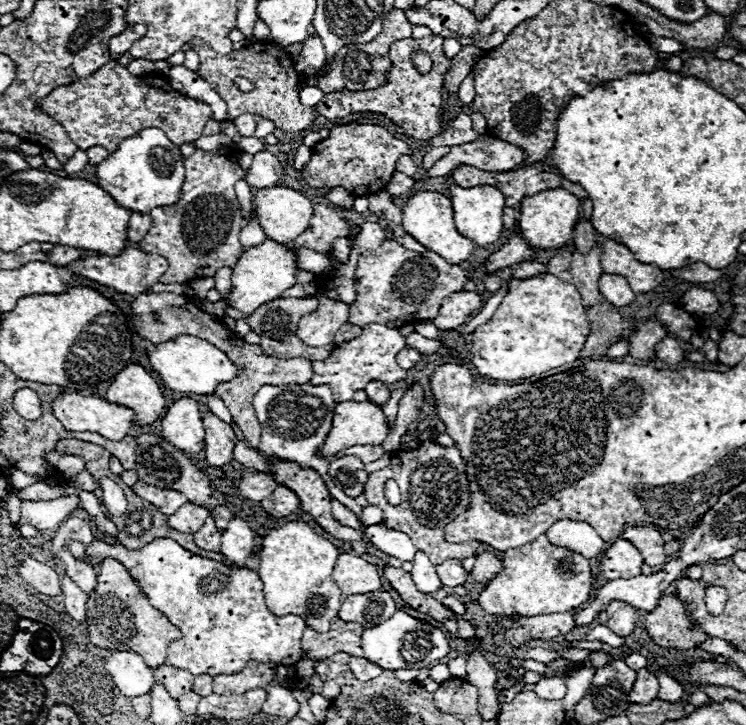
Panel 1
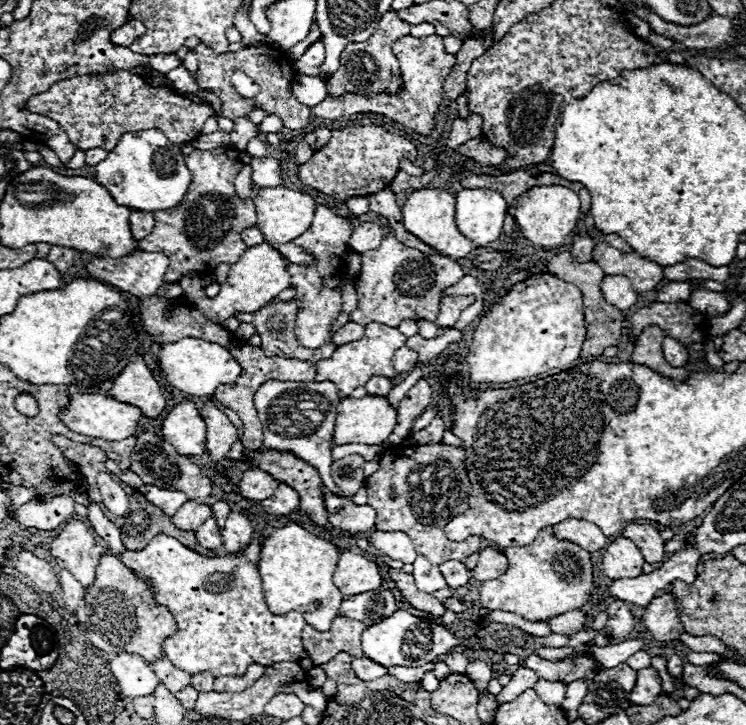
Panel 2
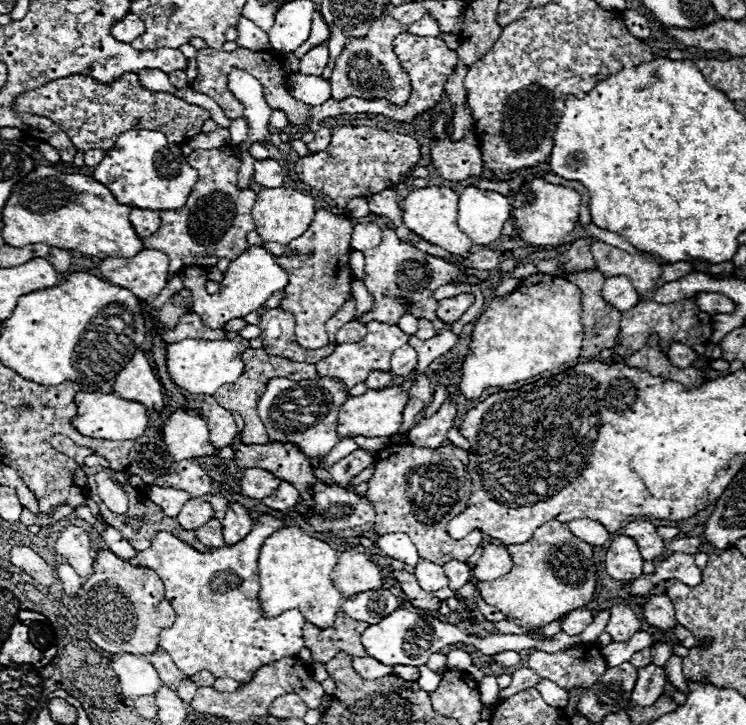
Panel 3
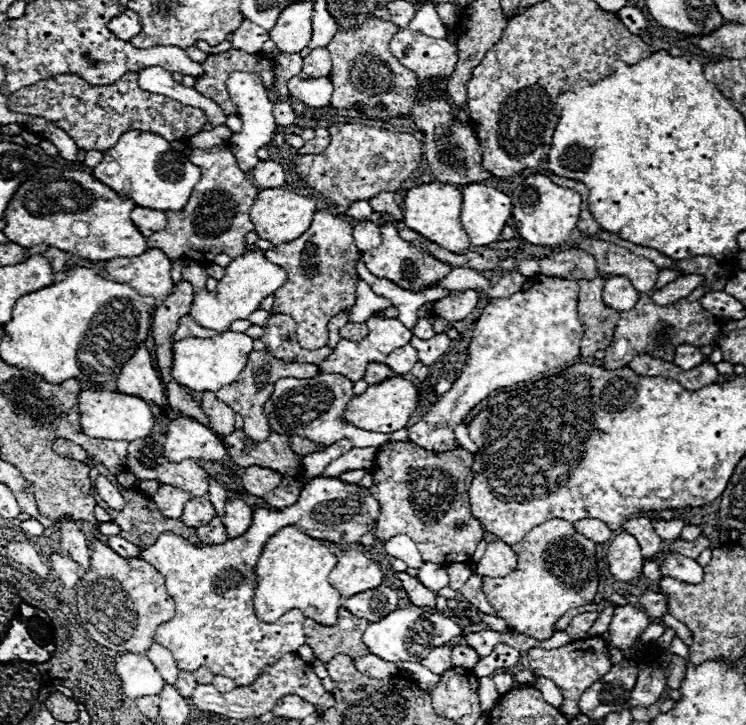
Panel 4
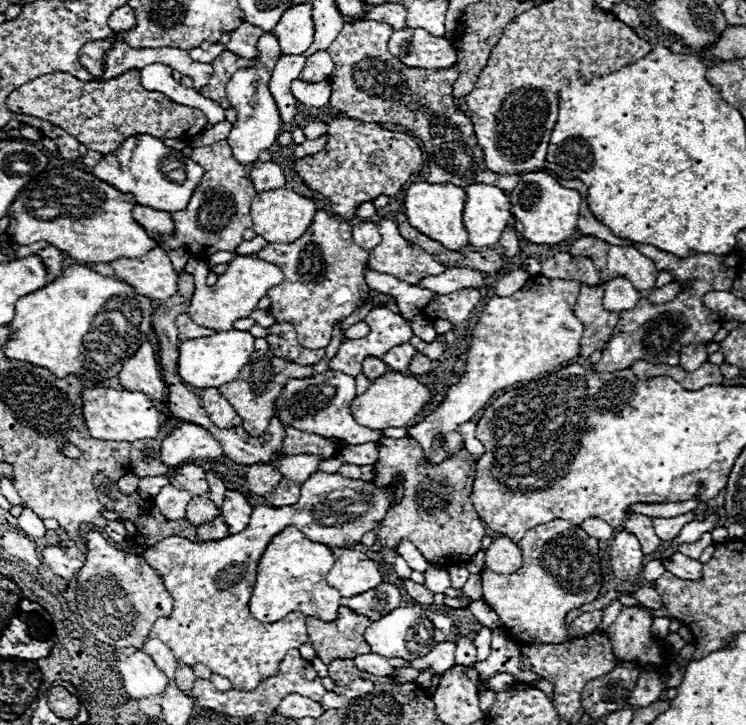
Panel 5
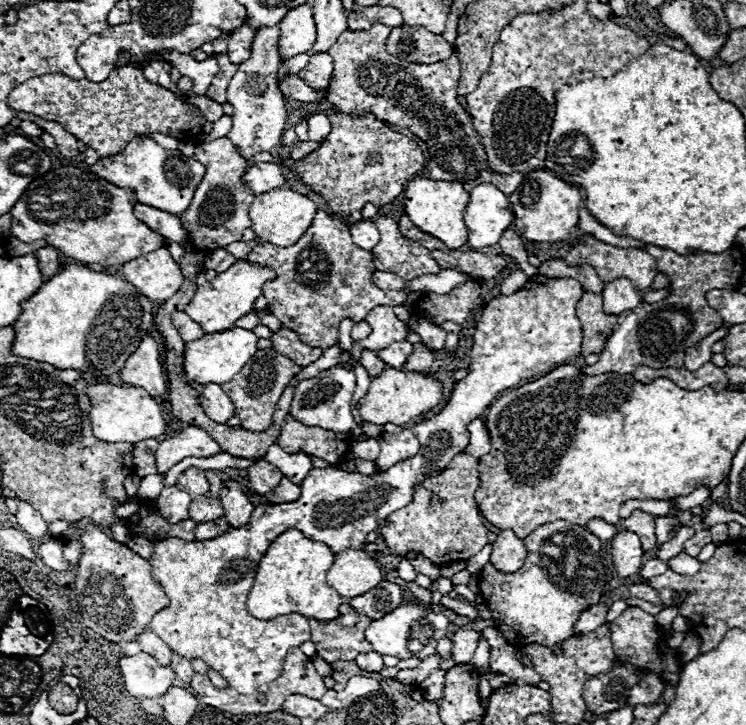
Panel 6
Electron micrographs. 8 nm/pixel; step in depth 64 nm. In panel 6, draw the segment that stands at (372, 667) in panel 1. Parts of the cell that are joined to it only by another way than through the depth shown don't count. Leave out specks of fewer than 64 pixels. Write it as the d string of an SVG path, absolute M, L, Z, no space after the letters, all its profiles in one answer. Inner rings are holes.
M368 652L368 654L362 654L362 656L356 656L354 660L358 664L360 670L366 670L366 672L380 672L384 670L384 662L382 662L382 656L376 654L376 652Z

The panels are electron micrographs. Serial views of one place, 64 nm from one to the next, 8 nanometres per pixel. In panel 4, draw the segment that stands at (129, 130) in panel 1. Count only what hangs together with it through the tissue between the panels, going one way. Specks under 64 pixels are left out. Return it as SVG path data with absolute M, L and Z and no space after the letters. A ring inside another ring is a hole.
M126 72L118 82L108 86L92 86L74 74L54 76L14 92L8 98L8 108L12 112L46 118L48 122L54 122L58 128L66 130L78 148L100 152L110 150L118 142L120 134L128 130L154 132L164 136L168 142L174 142L188 140L208 122L208 116L200 108L184 106L168 96L140 90L136 72Z

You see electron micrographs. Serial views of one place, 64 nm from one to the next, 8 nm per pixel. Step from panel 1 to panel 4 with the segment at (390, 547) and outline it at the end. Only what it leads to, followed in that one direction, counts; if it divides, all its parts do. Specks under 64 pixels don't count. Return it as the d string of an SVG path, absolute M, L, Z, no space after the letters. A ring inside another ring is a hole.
M398 534L398 536L392 536L390 540L386 540L384 550L394 558L404 560L410 568L420 568L424 562L416 544L406 534Z

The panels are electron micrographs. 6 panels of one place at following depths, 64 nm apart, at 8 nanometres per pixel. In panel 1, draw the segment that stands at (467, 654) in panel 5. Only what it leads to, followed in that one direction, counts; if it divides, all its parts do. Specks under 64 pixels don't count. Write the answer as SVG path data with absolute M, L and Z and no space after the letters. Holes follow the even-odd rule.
M454 658L454 660L450 660L448 662L448 668L450 668L450 674L454 676L454 678L462 678L464 680L464 676L466 676L466 660L464 658Z

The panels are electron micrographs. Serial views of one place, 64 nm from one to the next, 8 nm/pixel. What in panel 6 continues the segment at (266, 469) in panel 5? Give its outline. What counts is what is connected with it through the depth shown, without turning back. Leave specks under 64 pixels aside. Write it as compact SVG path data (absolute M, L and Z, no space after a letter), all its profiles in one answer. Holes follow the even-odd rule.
M260 460L248 468L248 480L256 494L266 494L274 490L276 484L280 484L282 472L276 466L268 464L266 460Z

